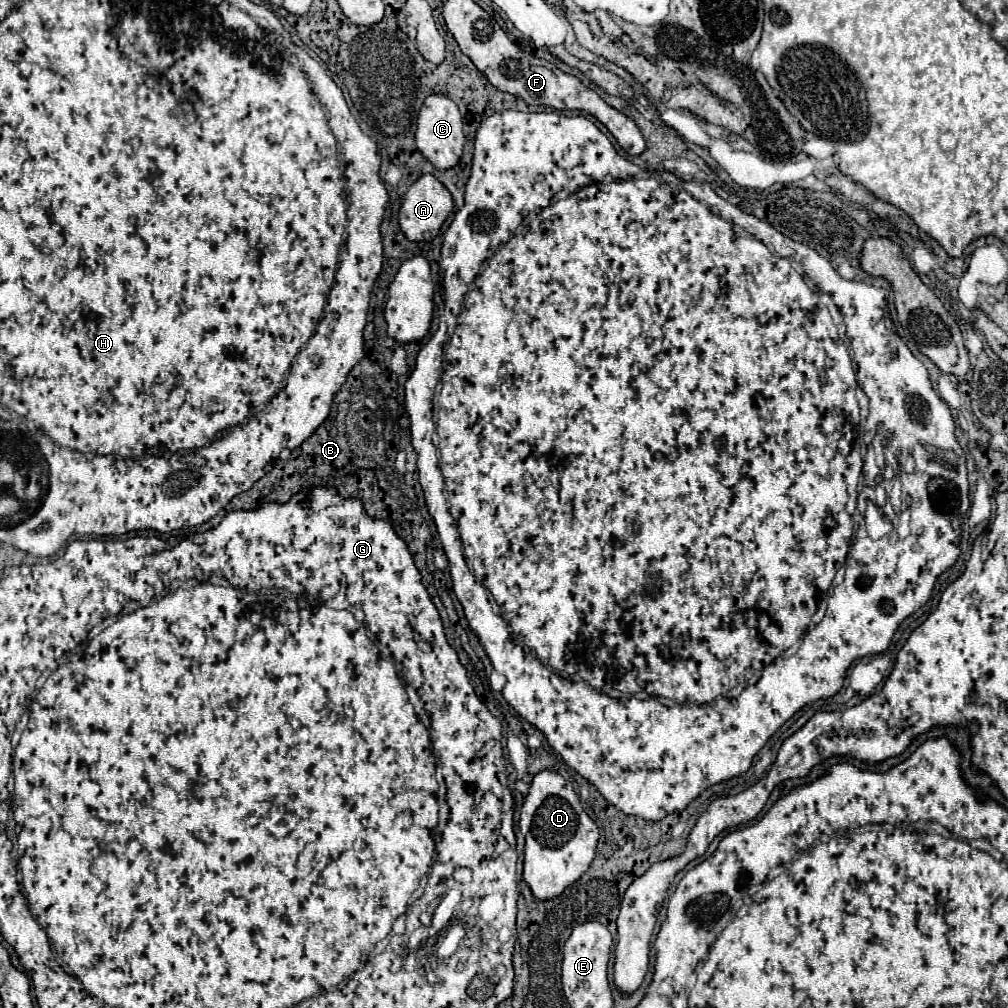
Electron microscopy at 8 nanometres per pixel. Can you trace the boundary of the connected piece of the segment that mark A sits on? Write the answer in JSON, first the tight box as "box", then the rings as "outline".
{"box":[399,175,453,241],"outline":[[[421,175],[405,193],[399,227],[409,241],[433,239],[453,211],[453,197],[433,175]]]}

